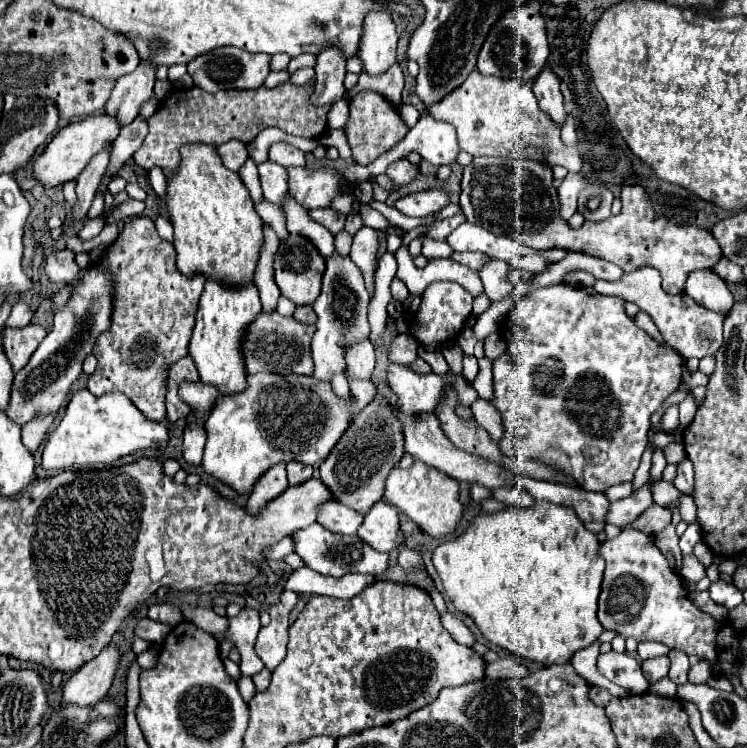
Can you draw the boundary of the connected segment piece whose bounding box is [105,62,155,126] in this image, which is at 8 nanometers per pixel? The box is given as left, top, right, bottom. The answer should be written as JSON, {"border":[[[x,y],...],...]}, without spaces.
{"border":[[[141,62],[137,70],[117,80],[109,102],[105,104],[105,112],[117,118],[121,126],[131,124],[137,118],[141,104],[153,96],[153,84],[155,84],[155,66]]]}

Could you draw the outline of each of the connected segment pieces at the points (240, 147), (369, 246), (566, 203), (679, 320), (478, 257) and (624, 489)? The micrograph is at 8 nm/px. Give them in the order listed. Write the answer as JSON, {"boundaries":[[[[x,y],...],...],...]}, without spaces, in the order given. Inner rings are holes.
{"boundaries":[[[[229,140],[227,144],[221,144],[221,146],[217,148],[217,152],[219,152],[223,164],[225,164],[229,170],[233,170],[233,172],[237,172],[239,166],[245,164],[245,160],[249,158],[245,144],[239,142],[239,140]]],[[[363,226],[355,236],[353,236],[353,246],[351,246],[351,260],[361,268],[365,276],[365,284],[369,294],[373,296],[373,282],[375,282],[375,266],[377,266],[377,230]]],[[[567,174],[567,178],[557,188],[559,202],[561,202],[561,218],[569,220],[577,210],[577,194],[587,186],[589,182],[581,174]]],[[[639,268],[635,272],[623,274],[621,280],[617,280],[617,282],[597,280],[595,290],[599,294],[621,296],[621,298],[625,298],[629,302],[635,302],[645,314],[651,316],[651,320],[659,328],[661,336],[665,338],[665,342],[671,348],[675,348],[685,360],[689,360],[689,358],[699,358],[701,360],[703,356],[711,356],[711,354],[715,354],[721,348],[721,342],[723,342],[723,320],[725,320],[723,314],[711,312],[711,310],[699,306],[687,294],[671,296],[671,294],[663,292],[661,276],[659,276],[659,272],[655,268]]],[[[453,252],[449,258],[455,260],[455,262],[459,262],[459,264],[465,264],[465,266],[473,268],[475,272],[479,272],[481,266],[487,260],[487,256],[485,254],[479,254],[479,252]]],[[[619,484],[619,486],[613,486],[613,488],[605,490],[609,502],[615,502],[615,500],[621,500],[621,498],[627,498],[627,496],[631,496],[631,492],[633,492],[631,484]]]]}

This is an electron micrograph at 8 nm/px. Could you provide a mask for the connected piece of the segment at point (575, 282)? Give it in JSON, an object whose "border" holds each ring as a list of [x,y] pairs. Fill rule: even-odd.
{"border":[[[567,272],[567,274],[563,276],[563,284],[589,288],[589,286],[595,284],[595,278],[593,278],[589,272]]]}

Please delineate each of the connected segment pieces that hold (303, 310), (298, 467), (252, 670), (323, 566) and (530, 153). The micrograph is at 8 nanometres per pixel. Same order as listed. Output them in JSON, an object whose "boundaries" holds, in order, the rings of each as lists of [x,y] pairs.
{"boundaries":[[[[299,306],[299,308],[295,310],[293,318],[295,318],[297,322],[301,322],[301,324],[315,324],[315,322],[317,322],[317,316],[315,316],[315,312],[313,312],[311,306]]],[[[289,462],[287,464],[287,478],[289,478],[289,486],[299,486],[303,482],[307,482],[313,474],[313,468],[307,464],[299,464],[299,462]]],[[[243,608],[235,618],[227,618],[227,620],[229,620],[229,626],[227,626],[227,630],[223,634],[215,636],[217,642],[219,644],[223,640],[233,642],[233,646],[241,654],[241,662],[245,662],[245,668],[241,668],[241,674],[253,676],[253,674],[261,672],[265,666],[263,666],[261,658],[253,650],[257,632],[261,628],[261,624],[259,624],[259,612],[251,610],[251,608]]],[[[313,524],[303,530],[295,530],[291,538],[295,542],[295,554],[305,562],[305,566],[323,576],[341,578],[349,572],[365,572],[365,574],[373,574],[373,576],[383,576],[389,570],[389,554],[369,548],[369,544],[365,544],[357,536],[333,534],[331,530],[325,530],[321,524]]],[[[473,70],[465,84],[431,106],[437,120],[449,122],[457,130],[461,150],[473,156],[513,156],[529,158],[549,166],[563,166],[569,172],[581,170],[581,156],[577,148],[569,148],[559,138],[559,126],[541,112],[529,80],[503,80],[497,76],[481,76]]]]}

